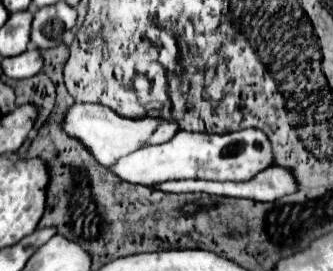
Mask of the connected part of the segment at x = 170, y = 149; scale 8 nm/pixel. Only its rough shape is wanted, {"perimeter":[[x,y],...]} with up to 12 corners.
{"perimeter":[[260,129],[178,131],[108,167],[126,183],[244,181],[272,165]]}

